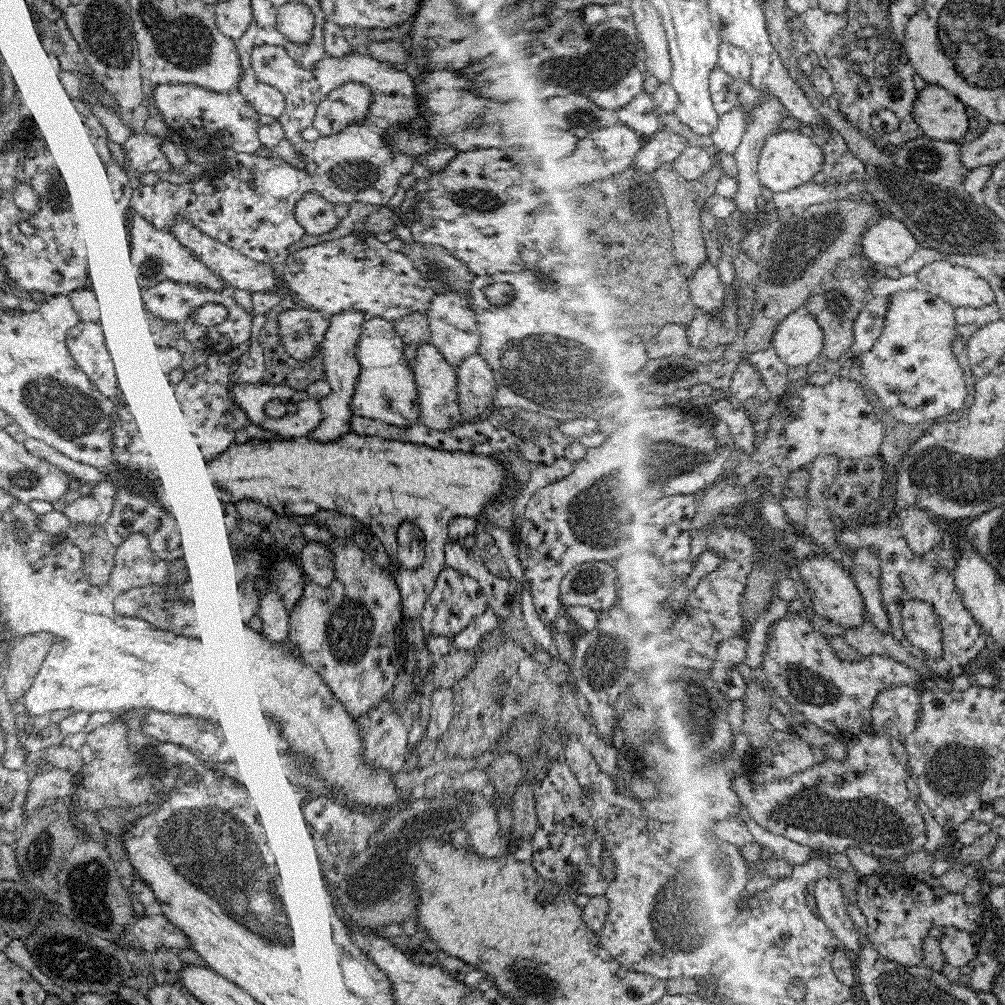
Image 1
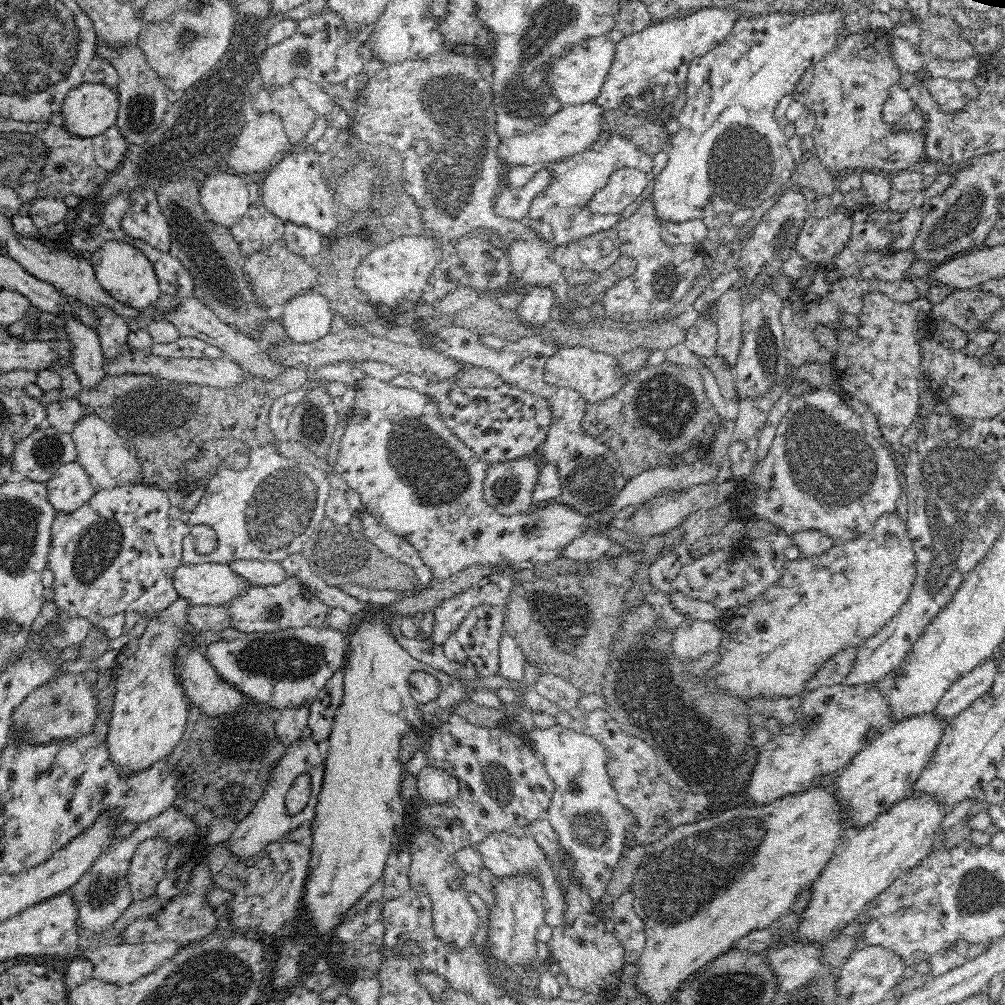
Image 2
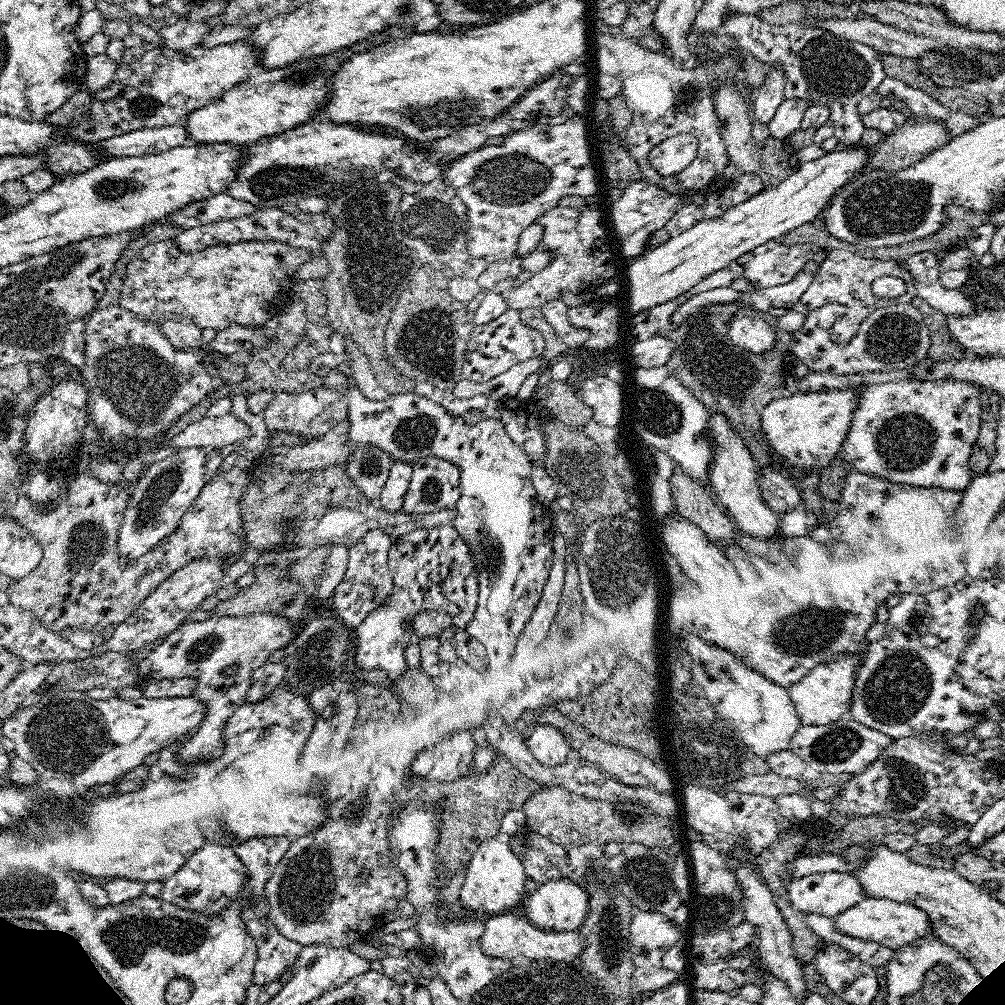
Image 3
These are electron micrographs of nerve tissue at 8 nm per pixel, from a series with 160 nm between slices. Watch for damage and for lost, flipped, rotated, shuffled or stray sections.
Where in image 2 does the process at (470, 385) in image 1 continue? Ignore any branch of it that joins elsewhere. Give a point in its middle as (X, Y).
(265, 572)

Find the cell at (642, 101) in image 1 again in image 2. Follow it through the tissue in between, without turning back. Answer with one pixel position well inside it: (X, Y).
(62, 414)

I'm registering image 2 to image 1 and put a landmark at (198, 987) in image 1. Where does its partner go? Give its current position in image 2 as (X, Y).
(847, 891)

